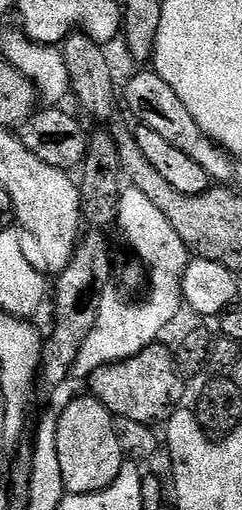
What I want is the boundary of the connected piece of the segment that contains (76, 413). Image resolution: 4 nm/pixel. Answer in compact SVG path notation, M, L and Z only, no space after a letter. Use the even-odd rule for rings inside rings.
M92 396L74 398L62 410L62 415L57 415L56 425L56 456L60 460L60 476L62 489L66 494L96 494L108 488L120 476L124 465L124 455L118 439L118 428L113 414Z

